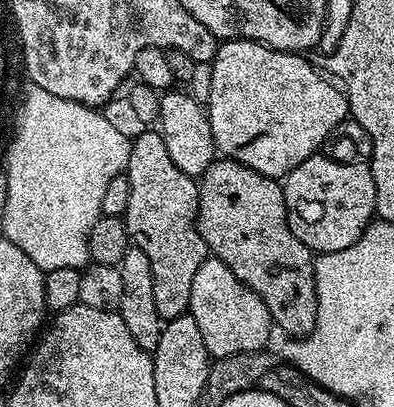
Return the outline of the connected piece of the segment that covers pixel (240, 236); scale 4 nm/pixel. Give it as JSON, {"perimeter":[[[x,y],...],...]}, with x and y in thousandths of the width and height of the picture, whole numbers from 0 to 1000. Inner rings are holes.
{"perimeter":[[[546,388],[525,418],[505,432],[505,457],[500,464],[500,568],[515,582],[528,624],[538,634],[566,641],[566,651],[576,651],[576,661],[586,661],[586,671],[596,671],[596,681],[607,681],[607,690],[617,690],[617,700],[635,705],[660,730],[668,749],[678,749],[685,784],[693,786],[706,806],[716,803],[726,813],[726,826],[761,828],[789,818],[789,808],[799,799],[799,779],[805,776],[799,681],[794,678],[799,627],[797,619],[784,614],[779,602],[769,602],[769,592],[759,592],[759,582],[749,582],[749,572],[739,572],[734,545],[728,543],[728,523],[723,521],[723,464],[706,442],[647,425],[647,415],[637,415],[594,391]]]}

